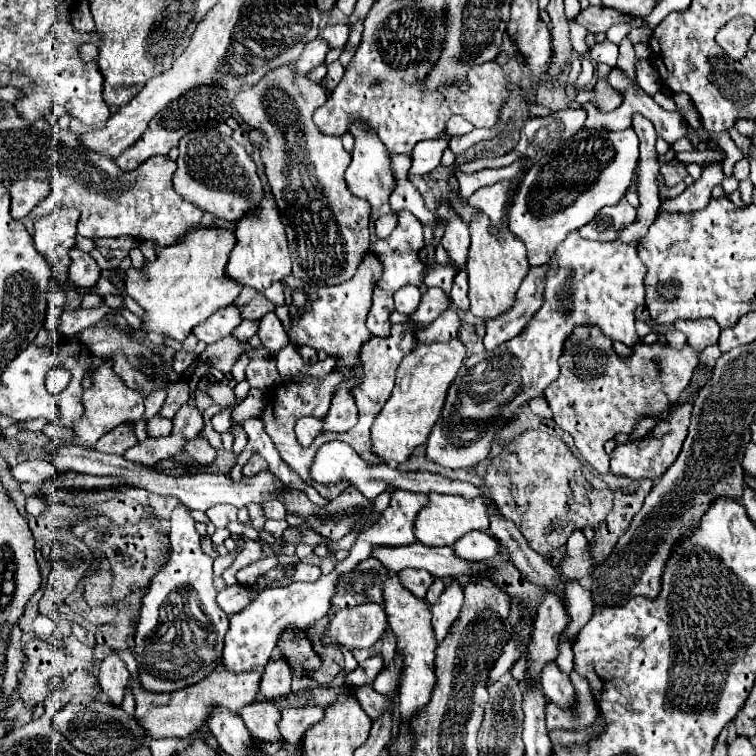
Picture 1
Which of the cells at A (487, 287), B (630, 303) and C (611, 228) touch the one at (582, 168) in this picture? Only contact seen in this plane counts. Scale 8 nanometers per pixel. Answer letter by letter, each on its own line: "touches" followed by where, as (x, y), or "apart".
A: touches (518, 239)
B: touches (560, 242)
C: touches (600, 209)

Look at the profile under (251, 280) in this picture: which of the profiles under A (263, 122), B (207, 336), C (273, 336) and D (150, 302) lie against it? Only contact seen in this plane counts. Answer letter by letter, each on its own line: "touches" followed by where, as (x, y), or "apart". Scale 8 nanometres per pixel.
A: touches (283, 225)
B: apart
C: apart
D: touches (228, 260)

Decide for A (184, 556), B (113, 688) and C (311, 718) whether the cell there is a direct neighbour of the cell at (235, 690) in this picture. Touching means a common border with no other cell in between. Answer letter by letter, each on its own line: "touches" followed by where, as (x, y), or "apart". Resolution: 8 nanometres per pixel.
A: touches (172, 690)
B: touches (125, 685)
C: apart

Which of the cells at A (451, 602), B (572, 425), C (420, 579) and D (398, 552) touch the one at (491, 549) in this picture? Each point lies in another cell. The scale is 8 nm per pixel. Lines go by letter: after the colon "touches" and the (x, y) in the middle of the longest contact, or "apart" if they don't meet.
A: apart
B: apart
C: apart
D: touches (465, 559)

